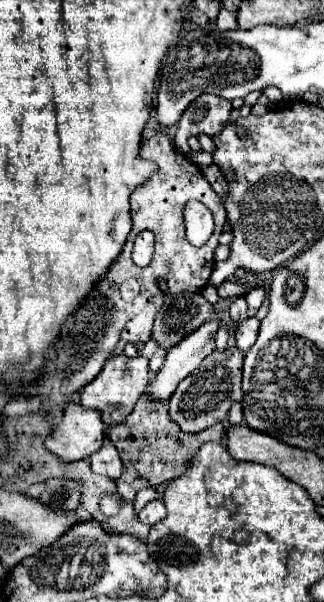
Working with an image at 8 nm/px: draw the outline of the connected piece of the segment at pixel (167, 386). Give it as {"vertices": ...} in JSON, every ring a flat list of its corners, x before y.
{"vertices":[[208,320,200,328,196,328,196,332,190,332,184,340,168,350,162,370,148,384,148,394,152,400,168,400,180,380,190,376,200,366,200,362,212,350,216,350,214,336,218,328,218,320]]}

